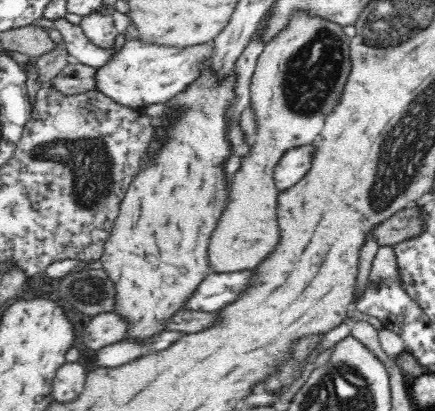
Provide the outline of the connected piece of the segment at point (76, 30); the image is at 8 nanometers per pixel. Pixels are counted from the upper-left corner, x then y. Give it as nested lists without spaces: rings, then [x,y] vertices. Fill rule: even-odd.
[[[55,18],[53,26],[61,33],[63,45],[68,50],[72,60],[93,68],[101,68],[127,40],[123,34],[117,35],[114,49],[109,51],[109,49],[101,49],[93,44],[86,37],[80,24],[71,23],[65,18]]]

